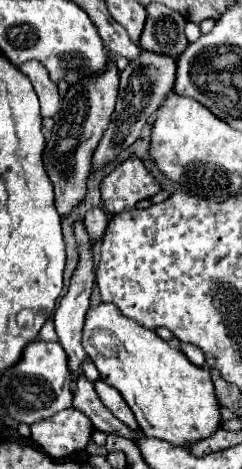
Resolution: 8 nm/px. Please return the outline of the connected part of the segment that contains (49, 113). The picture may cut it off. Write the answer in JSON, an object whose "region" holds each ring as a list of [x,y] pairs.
{"region":[[[30,60],[30,62],[24,62],[18,70],[24,76],[30,78],[30,82],[32,82],[36,94],[38,94],[40,116],[42,118],[52,118],[60,108],[60,96],[58,96],[56,84],[52,84],[52,80],[48,80],[48,74],[44,72],[44,66],[36,64],[36,60]]]}

